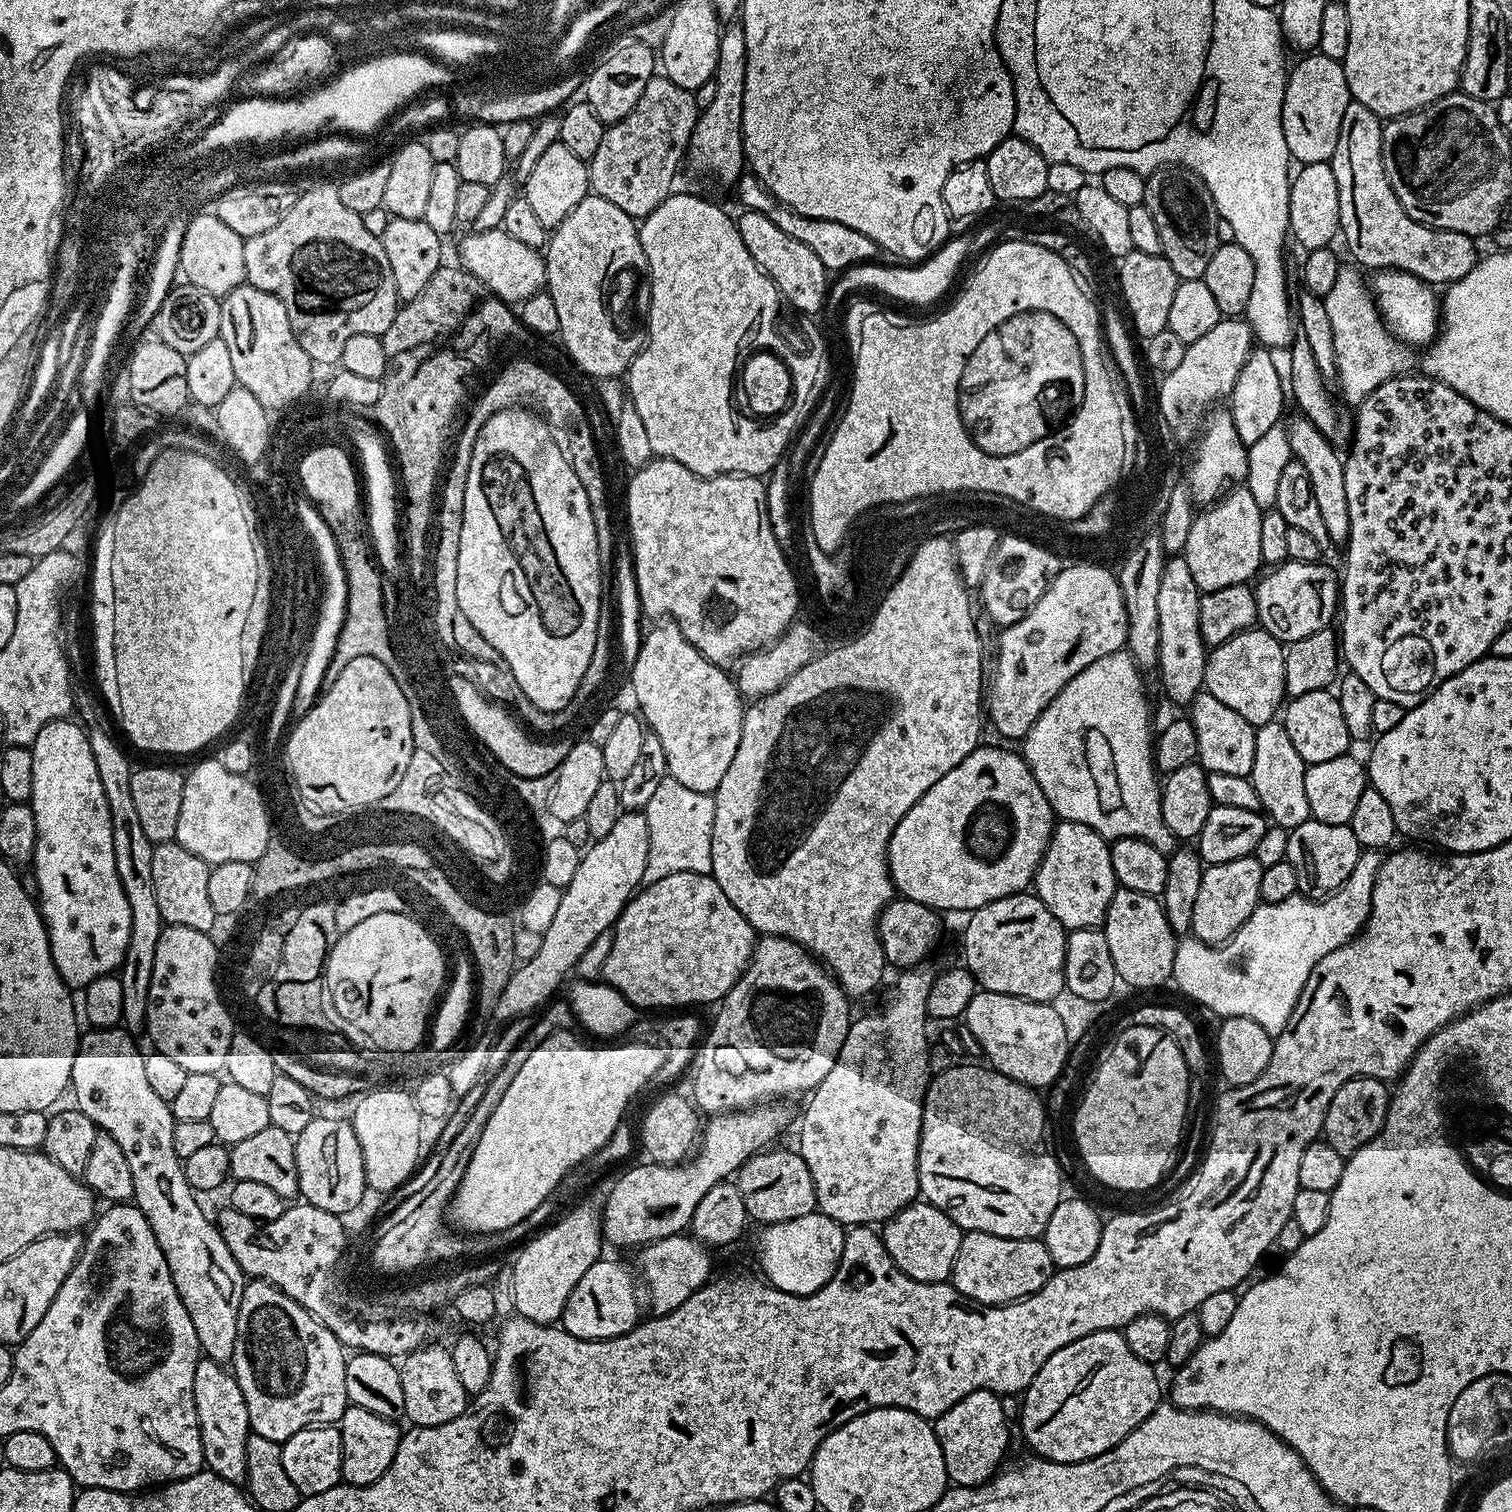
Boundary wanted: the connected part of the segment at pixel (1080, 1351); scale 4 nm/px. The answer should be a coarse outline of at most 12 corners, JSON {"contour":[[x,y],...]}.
{"contour":[[1102,1330],[1024,1389],[1037,1457],[1109,1452],[1161,1403],[1153,1365]]}

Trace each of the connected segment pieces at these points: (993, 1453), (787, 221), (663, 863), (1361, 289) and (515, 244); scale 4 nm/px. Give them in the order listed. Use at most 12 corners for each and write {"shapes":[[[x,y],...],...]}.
{"shapes":[[[978,1390],[936,1417],[949,1481],[997,1475],[1008,1428],[997,1393]],[[754,175],[734,191],[747,211],[810,247],[829,272],[871,261],[876,243],[842,222],[798,214]],[[662,778],[644,884],[711,873],[715,795]],[[1341,267],[1323,301],[1338,385],[1358,406],[1405,371],[1369,285]],[[503,227],[469,231],[459,267],[495,299],[545,291],[539,251]]]}

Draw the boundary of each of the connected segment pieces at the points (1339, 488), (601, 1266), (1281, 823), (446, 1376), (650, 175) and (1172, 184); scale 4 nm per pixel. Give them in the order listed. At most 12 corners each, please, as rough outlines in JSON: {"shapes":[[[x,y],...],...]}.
{"shapes":[[[1309,420],[1287,430],[1329,541],[1350,530],[1341,453]],[[601,1258],[578,1278],[562,1327],[609,1340],[641,1323],[638,1280]],[[1283,723],[1256,728],[1250,779],[1277,828],[1310,818],[1304,760]],[[430,1344],[399,1361],[407,1423],[437,1428],[469,1394],[451,1347]],[[657,74],[605,127],[588,186],[633,218],[674,191],[698,109]],[[1188,168],[1147,173],[1144,203],[1181,280],[1218,250],[1210,190]]]}

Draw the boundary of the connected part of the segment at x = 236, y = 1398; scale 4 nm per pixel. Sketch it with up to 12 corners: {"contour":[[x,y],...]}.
{"contour":[[207,1358],[194,1406],[207,1471],[243,1485],[250,1410],[236,1377]]}

